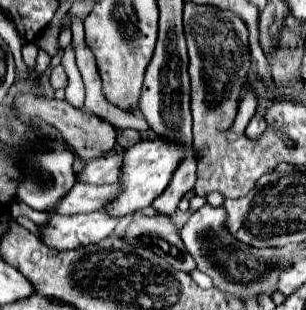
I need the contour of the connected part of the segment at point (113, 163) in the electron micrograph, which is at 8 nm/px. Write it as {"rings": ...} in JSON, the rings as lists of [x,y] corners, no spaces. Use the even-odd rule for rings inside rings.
{"rings":[[[112,151],[104,157],[90,161],[78,175],[78,181],[104,185],[104,183],[116,183],[120,181],[120,177],[122,177],[122,151]]]}

